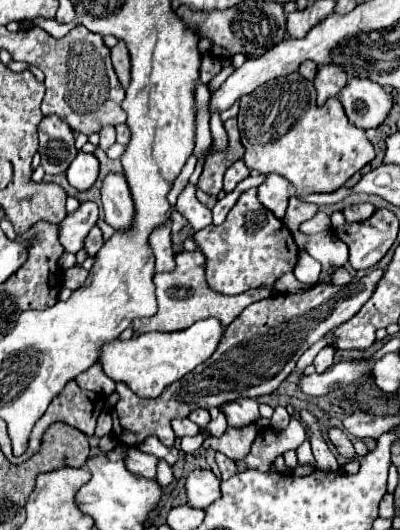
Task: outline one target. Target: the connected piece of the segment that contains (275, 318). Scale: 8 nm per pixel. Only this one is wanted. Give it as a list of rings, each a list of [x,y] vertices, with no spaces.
[[[373,270],[345,286],[319,282],[303,294],[279,294],[247,306],[227,326],[225,336],[231,338],[223,338],[219,350],[215,350],[203,366],[197,366],[191,374],[167,386],[167,390],[157,398],[141,398],[125,382],[117,382],[119,402],[111,410],[113,436],[127,446],[139,446],[149,436],[157,436],[165,446],[175,446],[171,420],[187,418],[195,408],[223,406],[237,398],[257,398],[275,392],[295,370],[295,362],[311,344],[361,310],[361,306],[371,298],[381,276],[383,270]]]

